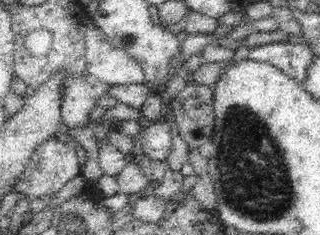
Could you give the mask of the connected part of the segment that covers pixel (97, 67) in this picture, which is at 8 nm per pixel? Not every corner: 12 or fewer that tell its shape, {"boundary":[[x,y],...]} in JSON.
{"boundary":[[92,18],[87,71],[108,86],[145,84],[144,70]]}

